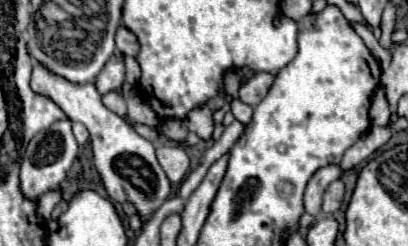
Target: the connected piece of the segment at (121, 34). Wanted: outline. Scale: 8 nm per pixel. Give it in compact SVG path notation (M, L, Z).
M120 25L118 33L116 33L116 47L118 47L124 55L132 55L132 57L136 57L138 51L140 51L138 39L136 39L134 33L132 33L130 29L126 29L124 25Z

